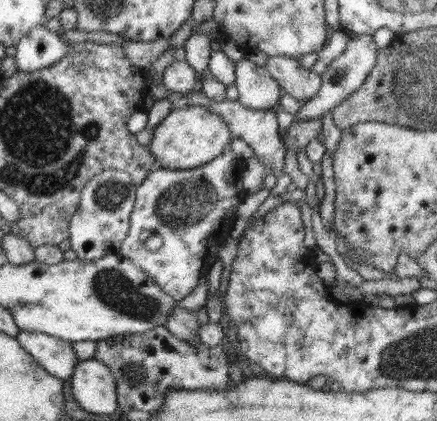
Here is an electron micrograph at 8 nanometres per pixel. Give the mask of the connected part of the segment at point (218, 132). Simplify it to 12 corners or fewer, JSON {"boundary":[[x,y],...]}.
{"boundary":[[181,105],[148,145],[166,169],[202,166],[229,148],[208,107]]}

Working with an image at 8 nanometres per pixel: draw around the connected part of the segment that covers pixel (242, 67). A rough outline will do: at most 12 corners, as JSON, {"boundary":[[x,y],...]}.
{"boundary":[[247,56],[235,63],[237,100],[275,110],[281,86]]}

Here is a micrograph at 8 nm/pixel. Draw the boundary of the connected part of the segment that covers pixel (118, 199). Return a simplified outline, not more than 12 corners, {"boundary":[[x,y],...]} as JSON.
{"boundary":[[115,168],[84,185],[68,240],[78,259],[117,254],[135,203]]}

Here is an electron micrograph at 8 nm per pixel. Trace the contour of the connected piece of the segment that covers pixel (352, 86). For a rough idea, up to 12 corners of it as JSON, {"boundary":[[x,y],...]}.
{"boundary":[[348,34],[346,50],[295,119],[323,120],[358,90],[378,58],[370,34]]}

